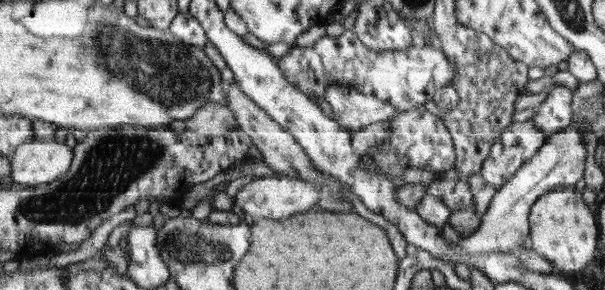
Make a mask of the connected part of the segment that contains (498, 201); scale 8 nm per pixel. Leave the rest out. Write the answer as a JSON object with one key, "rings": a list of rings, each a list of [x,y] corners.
{"rings":[[[573,122],[565,130],[546,140],[546,144],[538,153],[526,160],[516,175],[495,193],[486,213],[481,216],[482,223],[478,229],[472,235],[462,236],[454,245],[463,253],[475,256],[486,252],[519,251],[530,236],[530,212],[539,198],[551,193],[558,186],[573,186],[583,176],[587,152],[581,142],[581,136],[575,134],[577,128]]]}

